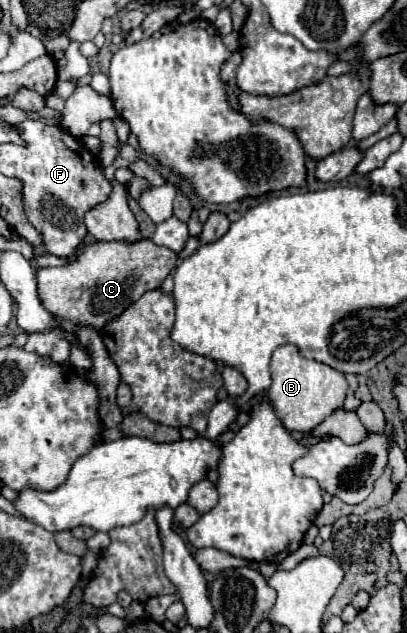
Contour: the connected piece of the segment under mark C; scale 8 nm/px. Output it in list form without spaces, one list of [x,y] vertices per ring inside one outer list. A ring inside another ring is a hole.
[[[151,239],[137,243],[91,243],[83,247],[75,263],[63,267],[39,267],[37,289],[47,311],[73,325],[91,325],[103,329],[109,319],[117,317],[129,303],[137,301],[145,291],[157,289],[177,265],[177,253],[155,245]]]

